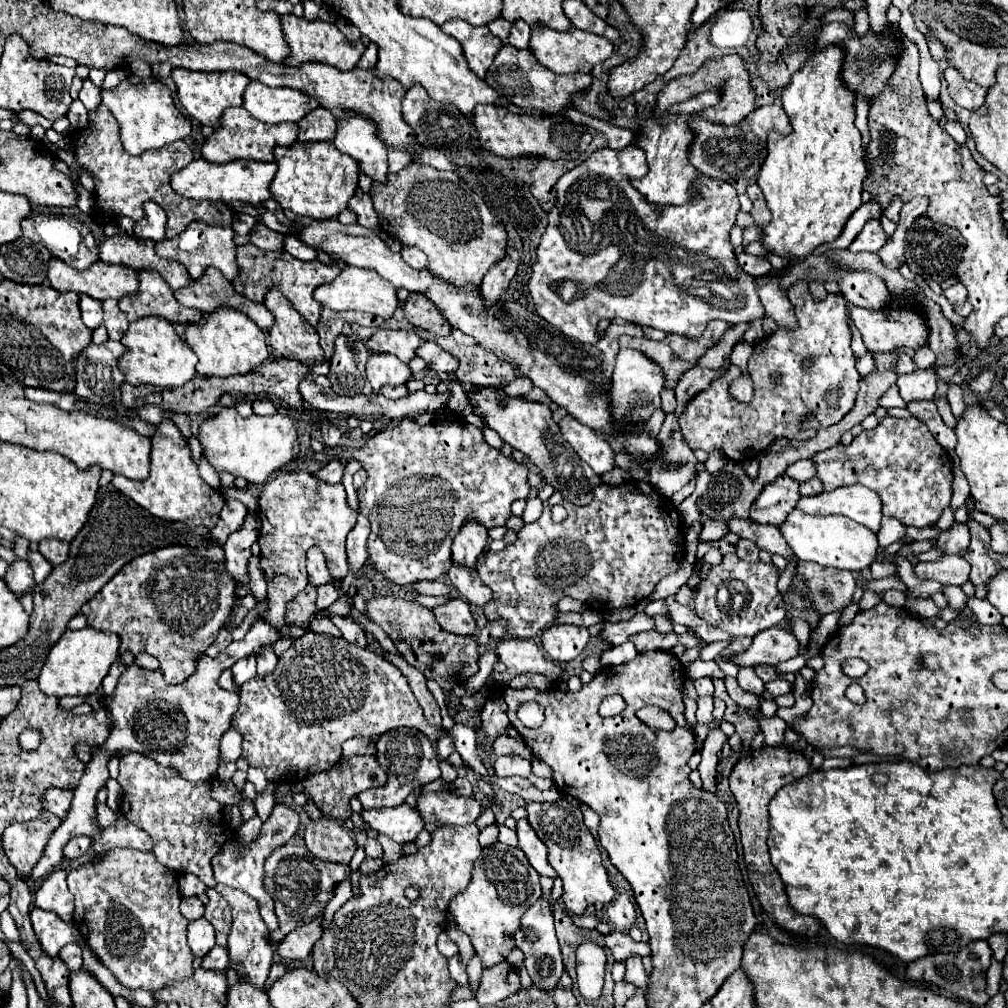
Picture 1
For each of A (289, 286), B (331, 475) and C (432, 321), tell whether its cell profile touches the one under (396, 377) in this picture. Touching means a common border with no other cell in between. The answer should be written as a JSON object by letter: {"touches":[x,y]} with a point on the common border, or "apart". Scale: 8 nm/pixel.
{"A":"apart","B":"apart","C":"apart"}

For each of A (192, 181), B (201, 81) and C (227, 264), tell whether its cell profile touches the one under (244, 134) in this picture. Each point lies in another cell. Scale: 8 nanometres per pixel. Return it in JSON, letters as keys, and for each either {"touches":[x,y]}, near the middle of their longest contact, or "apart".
{"A":{"touches":[236,160]},"B":{"touches":[224,111]},"C":"apart"}

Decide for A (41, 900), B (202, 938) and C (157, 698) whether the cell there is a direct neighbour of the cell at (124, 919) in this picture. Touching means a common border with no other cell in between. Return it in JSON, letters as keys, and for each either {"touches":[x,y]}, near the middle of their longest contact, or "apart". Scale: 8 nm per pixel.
{"A":{"touches":[72,896]},"B":{"touches":[186,940]},"C":{"touches":[127,847]}}

